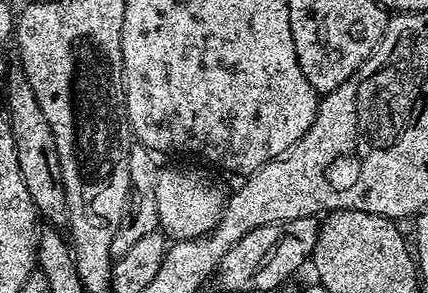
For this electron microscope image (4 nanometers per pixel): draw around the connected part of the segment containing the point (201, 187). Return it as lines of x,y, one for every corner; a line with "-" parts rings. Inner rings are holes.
166,166
157,180
157,216
162,233
168,239
200,238
218,223
225,209
225,194
203,170
195,166

